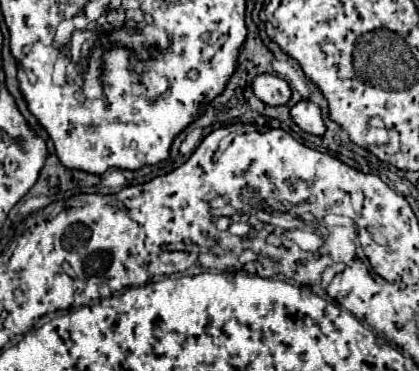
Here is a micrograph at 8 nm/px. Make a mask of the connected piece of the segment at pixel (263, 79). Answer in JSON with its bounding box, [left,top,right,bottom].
[254,74,292,106]

